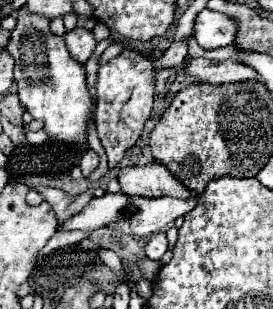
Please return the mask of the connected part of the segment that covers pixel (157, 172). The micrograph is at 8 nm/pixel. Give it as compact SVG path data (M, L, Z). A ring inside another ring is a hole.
M162 164L150 166L134 166L120 172L118 182L122 184L122 192L128 196L172 196L180 200L188 200L192 192L184 188Z

